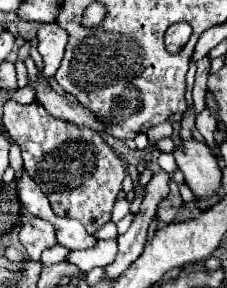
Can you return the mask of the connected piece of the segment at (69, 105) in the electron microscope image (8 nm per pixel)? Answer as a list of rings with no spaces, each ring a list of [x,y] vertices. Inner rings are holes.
[[[38,77],[34,83],[28,79],[28,85],[34,87],[36,91],[36,101],[54,117],[62,119],[62,121],[70,121],[78,127],[88,127],[94,129],[98,133],[104,133],[104,125],[86,109],[82,107],[76,99],[72,97],[64,97],[60,93],[56,93],[50,83],[42,77]]]

